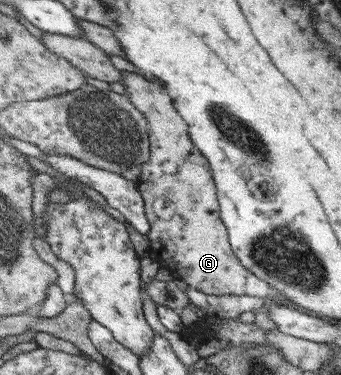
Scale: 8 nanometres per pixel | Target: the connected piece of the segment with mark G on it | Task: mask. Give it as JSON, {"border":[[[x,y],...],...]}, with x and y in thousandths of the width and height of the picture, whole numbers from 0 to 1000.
{"border":[[[361,189],[358,224],[440,328],[440,384],[446,416],[416,440],[405,496],[425,533],[425,563],[446,608],[431,624],[437,683],[469,709],[490,715],[510,739],[537,744],[551,760],[613,787],[733,787],[760,795],[806,795],[812,781],[780,749],[754,739],[701,696],[674,645],[674,621],[645,571],[645,536],[633,483],[610,424],[584,403],[557,363],[557,344],[513,285],[493,248],[460,224],[431,216],[402,195]]]}

